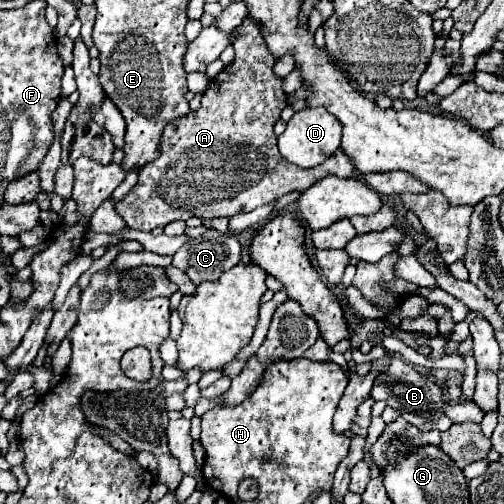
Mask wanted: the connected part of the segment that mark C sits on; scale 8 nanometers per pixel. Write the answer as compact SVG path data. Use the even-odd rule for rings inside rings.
M206 230L172 256L172 266L180 268L194 284L200 284L218 280L222 272L236 266L240 262L240 252L242 248L234 234Z

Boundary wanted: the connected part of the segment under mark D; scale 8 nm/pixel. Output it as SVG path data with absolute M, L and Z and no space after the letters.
M304 108L292 116L284 134L278 136L278 148L288 162L300 168L314 168L338 150L340 138L342 138L342 124L338 124L338 120L330 112L326 112L326 108Z

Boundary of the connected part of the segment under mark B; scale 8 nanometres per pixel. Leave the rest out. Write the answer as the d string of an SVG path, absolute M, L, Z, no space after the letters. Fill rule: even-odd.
M392 354L392 364L386 374L380 374L372 388L374 400L384 400L388 406L392 406L406 422L414 424L420 430L438 430L446 432L446 428L452 426L452 420L444 414L444 392L440 386L436 386L428 376L420 374L414 366L404 362L398 354Z

